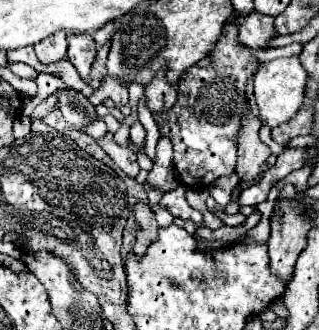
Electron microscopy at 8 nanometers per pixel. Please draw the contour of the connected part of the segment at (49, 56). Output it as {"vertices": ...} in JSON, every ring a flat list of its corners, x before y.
{"vertices":[[56,31,54,35,42,39,42,43,34,45,34,51,40,63,58,63,66,59,66,49,68,49,68,43,66,43,64,31]]}

